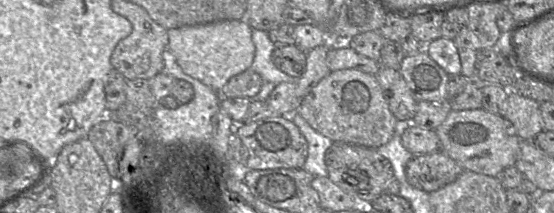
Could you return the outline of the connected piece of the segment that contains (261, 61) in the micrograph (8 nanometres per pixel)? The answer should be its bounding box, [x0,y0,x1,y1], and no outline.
[250,29,298,85]

